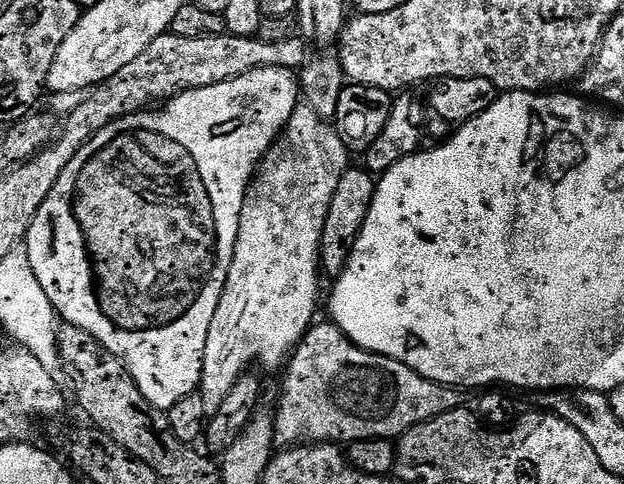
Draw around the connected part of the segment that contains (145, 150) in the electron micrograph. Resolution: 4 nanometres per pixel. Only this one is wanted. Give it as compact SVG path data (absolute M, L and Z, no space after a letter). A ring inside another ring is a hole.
M258 68L249 74L241 74L237 78L221 82L217 86L205 86L182 92L181 95L166 101L160 107L163 108L160 112L144 110L133 116L123 116L120 120L114 120L109 126L105 126L84 148L77 150L73 162L69 162L69 166L65 166L65 170L61 170L61 178L57 178L57 186L53 186L53 190L49 190L49 198L45 198L41 210L37 210L27 231L25 247L29 254L29 262L33 266L33 274L37 274L37 282L41 282L41 290L45 290L56 313L66 323L88 332L106 352L113 353L127 367L127 373L135 379L135 385L139 387L146 400L148 400L149 394L155 394L159 390L159 384L163 384L163 376L167 372L167 370L155 370L155 360L165 360L167 352L173 352L173 348L177 348L177 344L171 344L173 342L171 330L173 328L209 328L209 322L213 322L213 314L217 314L217 302L221 302L229 266L233 262L235 243L241 222L241 206L247 193L247 187L251 184L251 178L255 175L260 160L271 149L272 144L279 139L289 118L295 113L300 100L300 85L297 83L296 73L292 69ZM91 156L101 164L101 168L105 168L117 180L117 192L121 192L121 190L127 192L127 202L119 200L119 222L115 224L113 238L89 234L87 230L55 230L55 226L63 226L63 212L67 212L67 206L61 204L63 200L53 200L53 198L73 194L71 192L73 180L77 178L77 172L81 170L85 160ZM151 224L153 224L153 244L149 244L151 242L151 238L149 238ZM155 224L157 224L157 242L155 242ZM131 240L135 240L135 260L131 260ZM119 276L127 276L127 284L131 284L131 276L135 276L135 284L131 284L131 288L127 288L127 320L131 320L131 324L111 324L111 320L115 320L115 316L119 316L119 312L123 312L123 292L119 292ZM99 332L107 332L107 336L99 336Z

